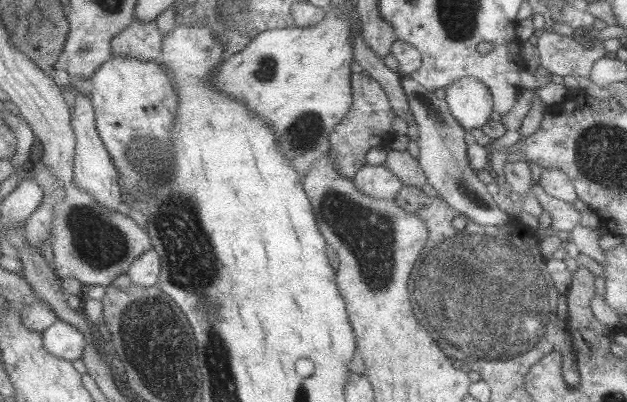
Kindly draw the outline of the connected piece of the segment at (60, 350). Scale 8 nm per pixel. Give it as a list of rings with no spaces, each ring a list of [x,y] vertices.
[[[57,320],[44,332],[45,348],[53,356],[59,356],[65,360],[77,360],[82,358],[85,347],[88,346],[87,336],[79,328]]]

